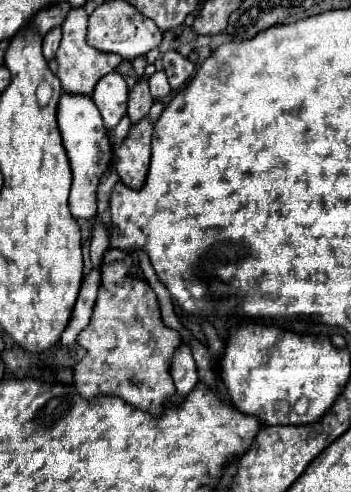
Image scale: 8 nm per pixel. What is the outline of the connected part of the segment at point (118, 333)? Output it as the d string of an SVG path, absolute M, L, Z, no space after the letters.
M109 248L103 256L101 266L101 288L93 308L89 326L77 336L77 344L87 350L87 356L75 364L73 386L83 398L97 396L119 396L129 406L149 412L151 416L161 416L165 412L165 402L173 396L173 378L171 378L171 358L177 348L183 344L181 336L163 324L161 310L153 288L145 280L129 276L131 254L125 250Z

